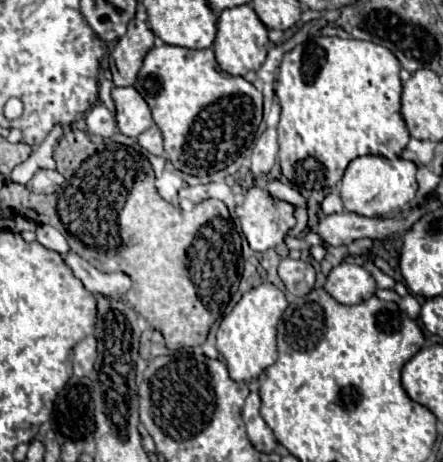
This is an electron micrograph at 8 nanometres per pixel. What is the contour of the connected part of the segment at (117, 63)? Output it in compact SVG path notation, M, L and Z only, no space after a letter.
M133 18L127 26L127 34L119 38L115 50L111 52L111 70L115 86L131 86L139 74L145 54L153 48L155 34L147 22Z

